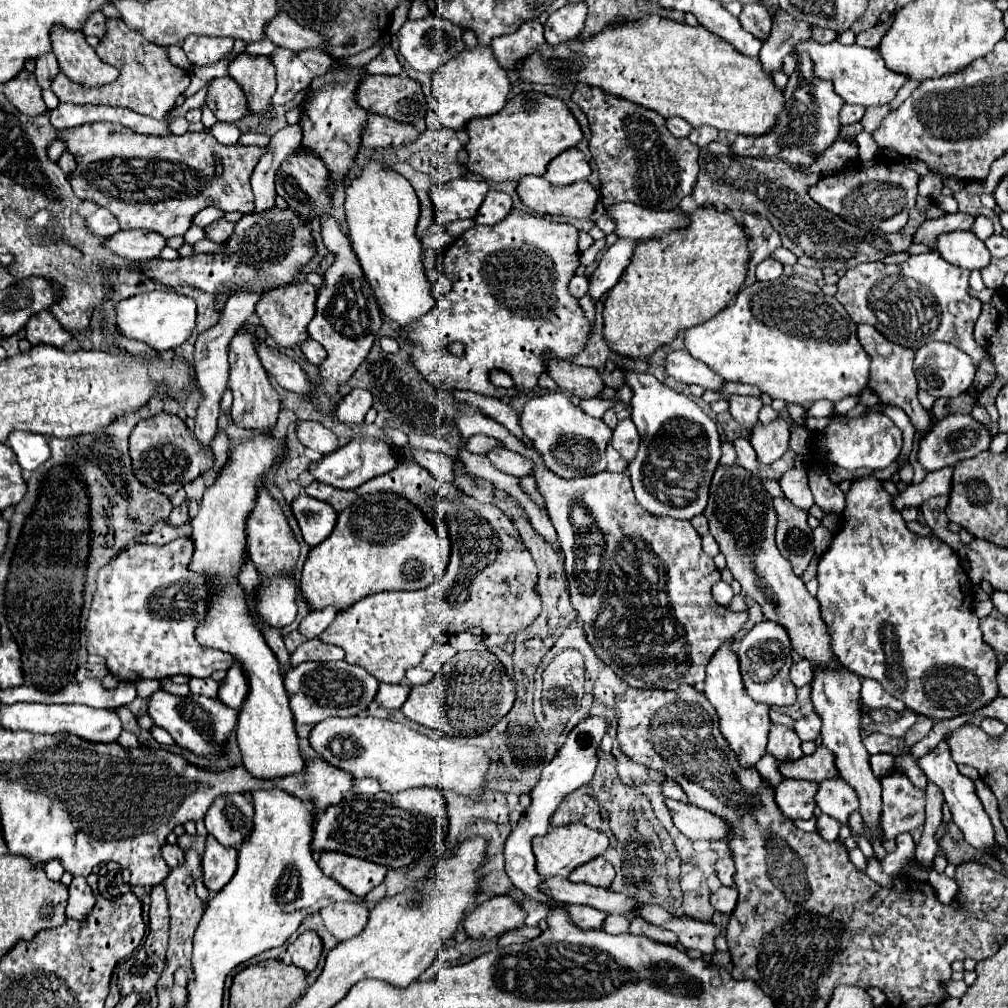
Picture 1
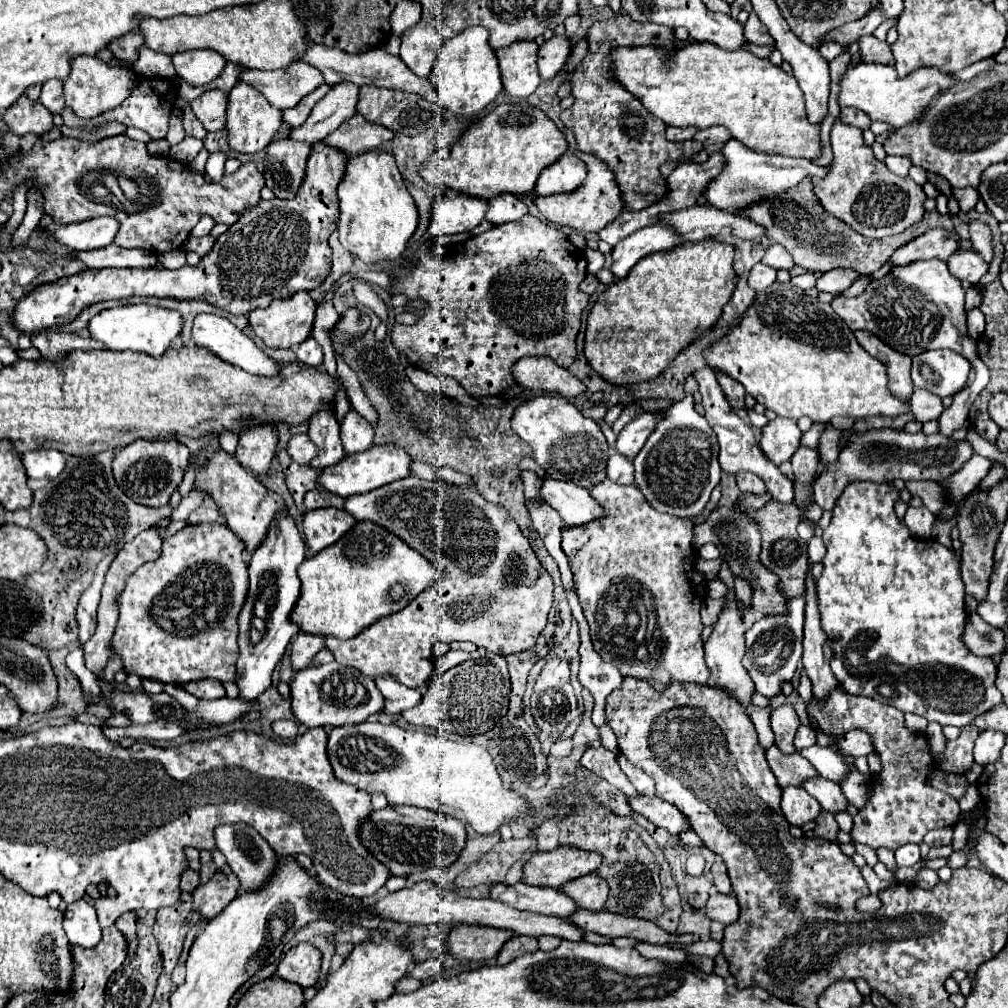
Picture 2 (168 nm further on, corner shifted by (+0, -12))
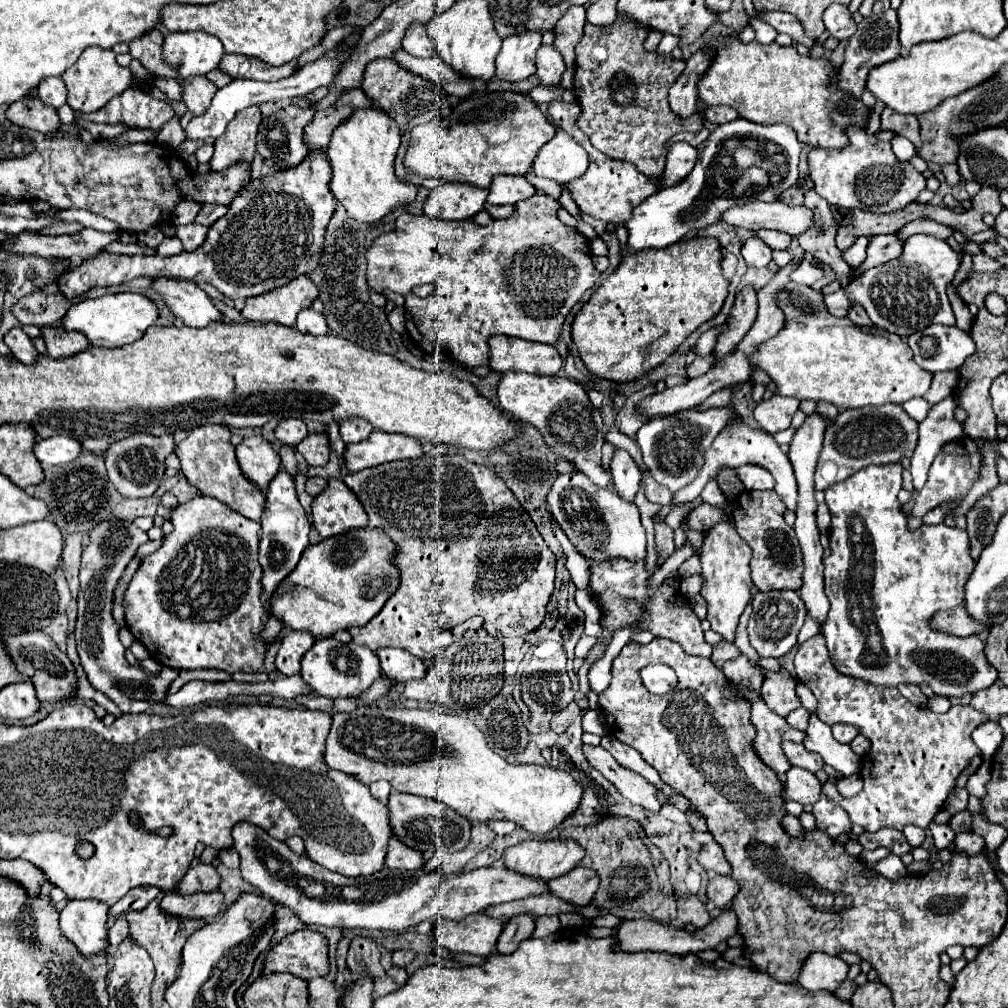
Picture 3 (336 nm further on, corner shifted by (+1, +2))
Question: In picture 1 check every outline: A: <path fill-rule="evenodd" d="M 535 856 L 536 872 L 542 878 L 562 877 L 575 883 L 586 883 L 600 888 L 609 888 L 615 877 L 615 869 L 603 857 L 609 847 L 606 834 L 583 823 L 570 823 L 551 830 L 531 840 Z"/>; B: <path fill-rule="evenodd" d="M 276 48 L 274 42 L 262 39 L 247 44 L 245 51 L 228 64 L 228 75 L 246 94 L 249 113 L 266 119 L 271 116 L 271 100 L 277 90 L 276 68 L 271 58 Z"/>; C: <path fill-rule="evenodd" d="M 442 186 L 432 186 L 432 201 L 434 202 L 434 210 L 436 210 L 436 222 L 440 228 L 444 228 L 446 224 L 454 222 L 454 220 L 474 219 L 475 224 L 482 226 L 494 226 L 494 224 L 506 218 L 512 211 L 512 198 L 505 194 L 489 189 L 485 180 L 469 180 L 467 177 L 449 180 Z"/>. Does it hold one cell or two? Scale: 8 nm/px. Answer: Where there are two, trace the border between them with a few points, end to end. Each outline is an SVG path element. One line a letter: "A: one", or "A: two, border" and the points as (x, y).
A: two, border (602, 856), (598, 855), (578, 865), (567, 876), (567, 879)
B: two, border (244, 51), (252, 54), (270, 55)
C: two, border (489, 189), (474, 214), (474, 218)

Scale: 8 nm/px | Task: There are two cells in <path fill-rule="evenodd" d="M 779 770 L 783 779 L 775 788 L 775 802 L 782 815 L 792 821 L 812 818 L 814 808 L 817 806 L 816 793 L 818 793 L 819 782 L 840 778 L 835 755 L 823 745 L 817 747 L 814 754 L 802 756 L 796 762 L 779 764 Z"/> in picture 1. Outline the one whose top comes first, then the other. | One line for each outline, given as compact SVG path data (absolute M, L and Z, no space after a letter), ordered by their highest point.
M823 745L817 747L814 754L802 756L796 762L779 764L779 770L783 779L809 780L809 782L819 783L840 778L835 755Z
M782 779L775 788L775 802L785 818L808 820L814 816L819 783L809 780Z

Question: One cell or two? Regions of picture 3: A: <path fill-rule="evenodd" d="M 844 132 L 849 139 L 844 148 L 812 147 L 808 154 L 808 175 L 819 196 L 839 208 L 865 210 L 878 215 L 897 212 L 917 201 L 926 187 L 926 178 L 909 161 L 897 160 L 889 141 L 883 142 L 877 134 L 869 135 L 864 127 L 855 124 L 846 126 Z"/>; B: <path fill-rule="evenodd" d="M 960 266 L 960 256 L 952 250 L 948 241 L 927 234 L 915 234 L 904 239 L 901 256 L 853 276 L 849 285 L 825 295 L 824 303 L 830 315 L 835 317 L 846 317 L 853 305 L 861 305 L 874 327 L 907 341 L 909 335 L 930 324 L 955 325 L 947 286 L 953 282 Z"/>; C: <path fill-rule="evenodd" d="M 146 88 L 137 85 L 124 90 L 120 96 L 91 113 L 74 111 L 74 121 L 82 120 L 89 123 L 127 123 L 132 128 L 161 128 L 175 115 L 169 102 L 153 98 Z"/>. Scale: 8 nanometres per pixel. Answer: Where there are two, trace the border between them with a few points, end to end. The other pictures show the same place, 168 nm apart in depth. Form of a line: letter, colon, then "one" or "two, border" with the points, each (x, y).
A: one
B: one
C: one

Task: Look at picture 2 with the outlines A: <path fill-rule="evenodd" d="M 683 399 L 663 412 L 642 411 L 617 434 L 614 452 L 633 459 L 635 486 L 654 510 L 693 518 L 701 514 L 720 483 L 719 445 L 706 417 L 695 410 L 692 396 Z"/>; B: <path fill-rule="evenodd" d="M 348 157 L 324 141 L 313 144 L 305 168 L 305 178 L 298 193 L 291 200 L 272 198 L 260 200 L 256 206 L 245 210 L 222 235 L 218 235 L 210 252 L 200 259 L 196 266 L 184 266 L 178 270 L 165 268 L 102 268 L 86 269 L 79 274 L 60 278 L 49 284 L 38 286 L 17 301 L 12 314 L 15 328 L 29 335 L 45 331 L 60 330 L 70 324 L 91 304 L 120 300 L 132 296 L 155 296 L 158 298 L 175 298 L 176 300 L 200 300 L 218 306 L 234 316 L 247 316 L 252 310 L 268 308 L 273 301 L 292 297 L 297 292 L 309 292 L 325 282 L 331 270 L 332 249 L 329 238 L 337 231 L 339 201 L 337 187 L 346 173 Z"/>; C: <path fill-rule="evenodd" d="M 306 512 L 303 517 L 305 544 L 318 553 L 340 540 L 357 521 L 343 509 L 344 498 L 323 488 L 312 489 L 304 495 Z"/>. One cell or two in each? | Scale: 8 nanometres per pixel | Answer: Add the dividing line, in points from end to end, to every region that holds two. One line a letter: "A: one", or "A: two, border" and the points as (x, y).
A: two, border (662, 412), (662, 419), (653, 428), (633, 459)
B: one
C: two, border (342, 509), (330, 506), (306, 511)

